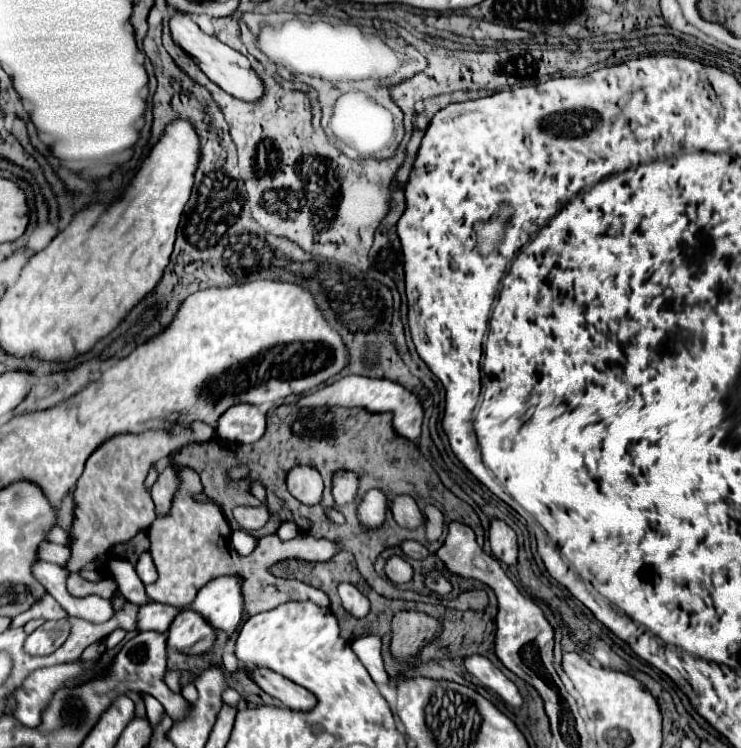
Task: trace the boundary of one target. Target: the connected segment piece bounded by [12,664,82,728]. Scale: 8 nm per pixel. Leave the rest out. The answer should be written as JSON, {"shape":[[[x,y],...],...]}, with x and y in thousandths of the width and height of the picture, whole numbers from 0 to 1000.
{"shape":[[[84,888],[43,898],[19,925],[19,960],[32,971],[49,971],[54,965],[54,949],[59,947],[62,936],[70,933],[73,922],[78,922],[78,917],[89,914],[94,906],[108,904],[108,898],[111,893],[105,888]]]}

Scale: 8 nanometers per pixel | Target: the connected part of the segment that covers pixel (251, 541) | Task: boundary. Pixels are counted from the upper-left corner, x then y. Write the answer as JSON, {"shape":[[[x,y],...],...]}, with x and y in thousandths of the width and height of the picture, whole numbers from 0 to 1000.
{"shape":[[[318,707],[313,711],[312,725],[313,730],[321,735],[321,741],[327,741],[327,743],[337,741],[343,735],[343,730],[345,730],[345,719],[327,711],[327,707]]]}

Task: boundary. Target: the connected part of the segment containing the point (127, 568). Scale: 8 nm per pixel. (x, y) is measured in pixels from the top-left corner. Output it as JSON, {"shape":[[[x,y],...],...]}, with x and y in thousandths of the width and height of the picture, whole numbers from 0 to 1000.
{"shape":[[[146,749],[146,762],[154,770],[154,775],[159,781],[159,789],[165,791],[165,797],[170,797],[173,805],[178,805],[178,807],[205,805],[197,797],[194,781],[192,781],[192,775],[186,773],[181,757],[173,749]]]}

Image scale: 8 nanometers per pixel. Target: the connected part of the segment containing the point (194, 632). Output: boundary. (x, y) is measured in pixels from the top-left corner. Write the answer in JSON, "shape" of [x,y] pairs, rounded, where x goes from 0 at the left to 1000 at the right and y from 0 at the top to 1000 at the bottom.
{"shape":[[[246,816],[227,840],[227,869],[270,874],[289,858],[286,837],[262,816]]]}

